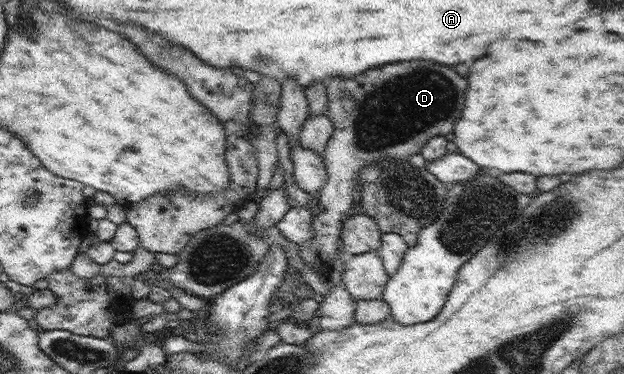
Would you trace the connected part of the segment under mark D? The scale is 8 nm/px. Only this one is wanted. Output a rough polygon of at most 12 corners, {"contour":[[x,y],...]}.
{"contour":[[401,61],[326,86],[327,181],[299,244],[329,273],[365,165],[453,131],[467,79]]}

